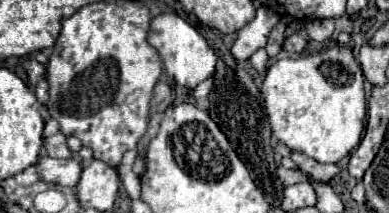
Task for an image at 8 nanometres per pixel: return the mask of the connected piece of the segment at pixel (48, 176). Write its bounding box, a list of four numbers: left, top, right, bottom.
[37,155,81,187]

